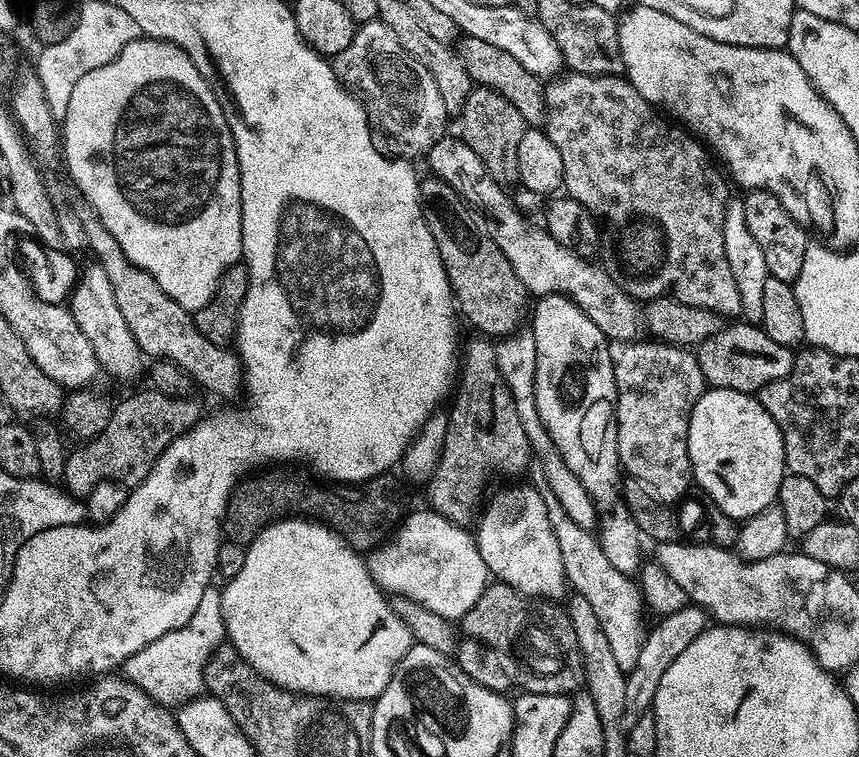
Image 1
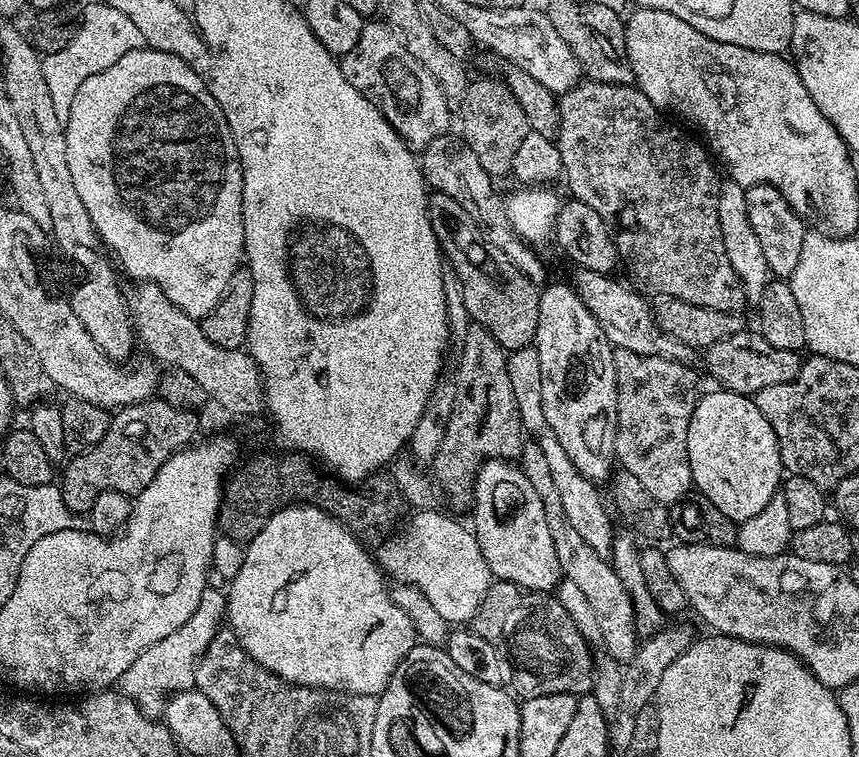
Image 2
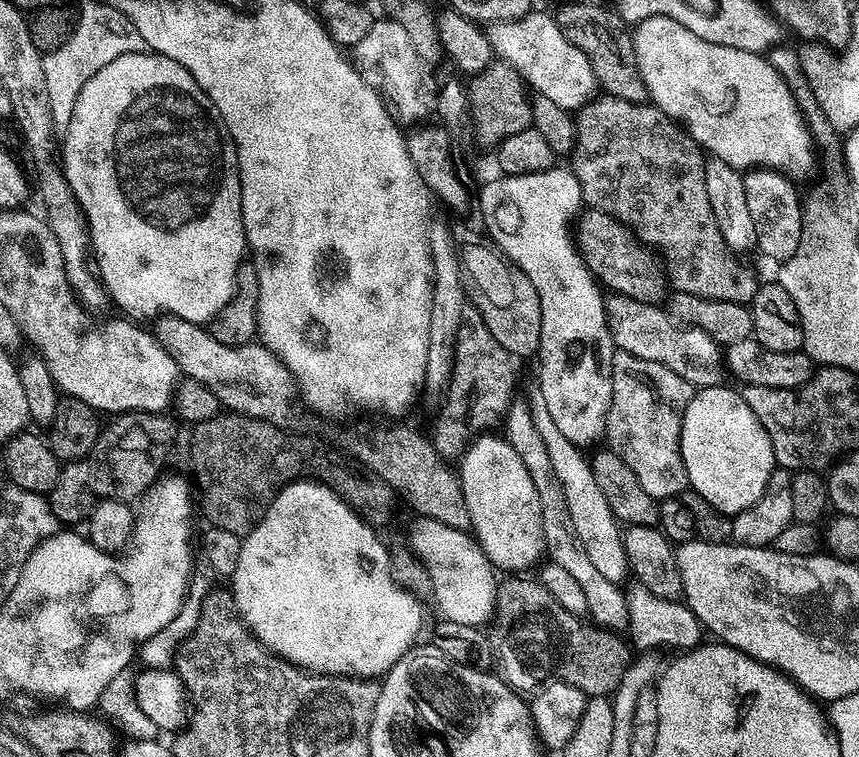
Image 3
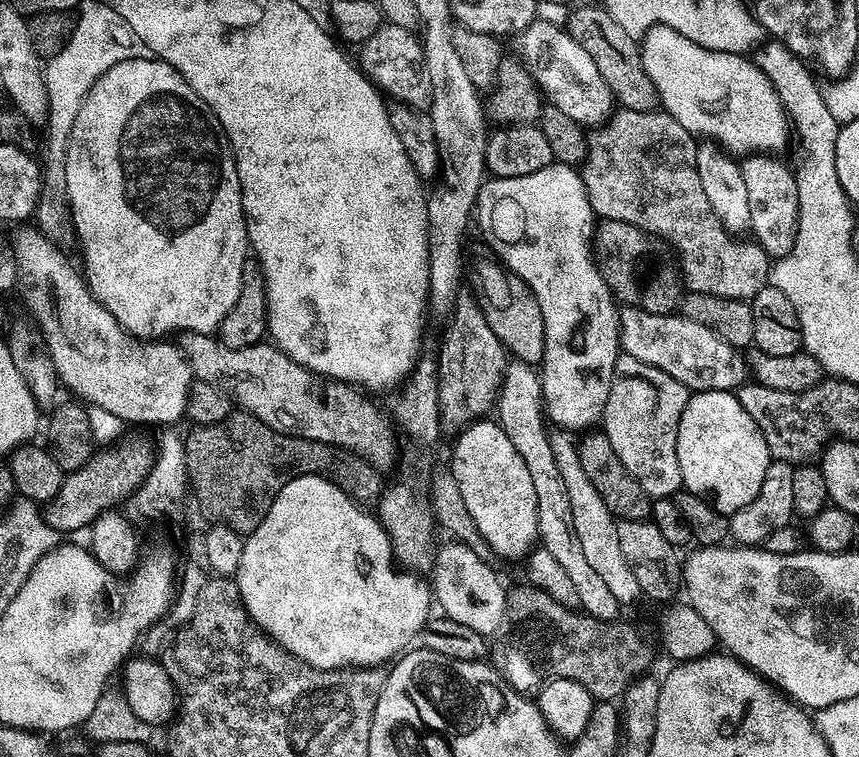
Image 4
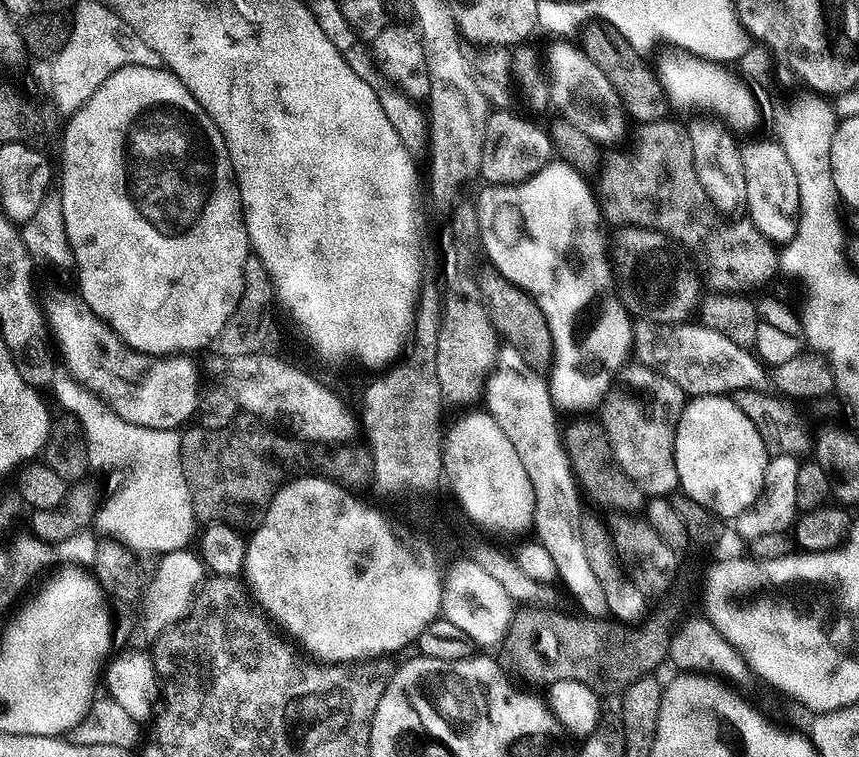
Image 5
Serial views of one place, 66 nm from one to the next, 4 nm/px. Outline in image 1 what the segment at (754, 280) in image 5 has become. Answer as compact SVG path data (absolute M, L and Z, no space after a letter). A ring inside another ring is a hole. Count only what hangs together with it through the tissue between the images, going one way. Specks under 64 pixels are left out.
M569 71L568 76L564 75L557 75L544 84L546 131L550 142L554 142L554 146L558 146L558 154L562 154L563 191L567 195L573 196L578 202L582 202L582 206L586 206L588 213L596 219L597 225L602 229L602 256L604 252L605 260L603 263L606 265L609 275L616 280L618 286L626 294L632 296L637 302L647 302L658 296L672 296L678 302L686 302L686 306L698 306L702 310L717 312L722 318L739 317L742 298L738 298L738 286L734 286L734 274L730 274L730 262L726 262L726 246L722 246L722 230L730 199L729 181L721 169L720 173L712 165L713 157L710 155L709 149L695 135L689 134L683 127L665 119L649 100L642 98L642 94L638 94L638 90L623 75L591 76L573 71Z

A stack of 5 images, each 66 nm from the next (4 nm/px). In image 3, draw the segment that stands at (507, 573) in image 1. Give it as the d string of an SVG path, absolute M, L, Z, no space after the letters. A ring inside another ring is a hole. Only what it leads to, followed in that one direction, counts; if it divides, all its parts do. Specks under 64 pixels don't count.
M482 434L468 445L459 464L458 477L470 514L470 528L474 533L476 543L487 554L493 569L505 568L508 572L520 572L516 574L527 573L524 572L527 568L534 567L535 569L546 552L542 534L542 506L538 502L538 490L534 490L534 482L530 482L530 474L526 466L522 466L518 454L514 454L508 441L499 435Z

